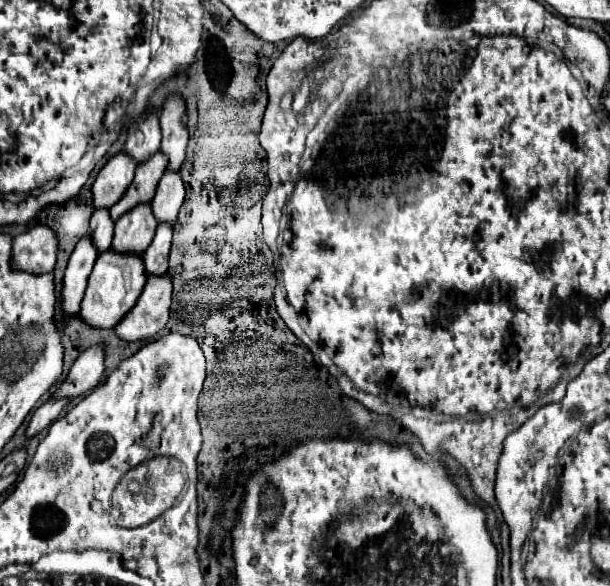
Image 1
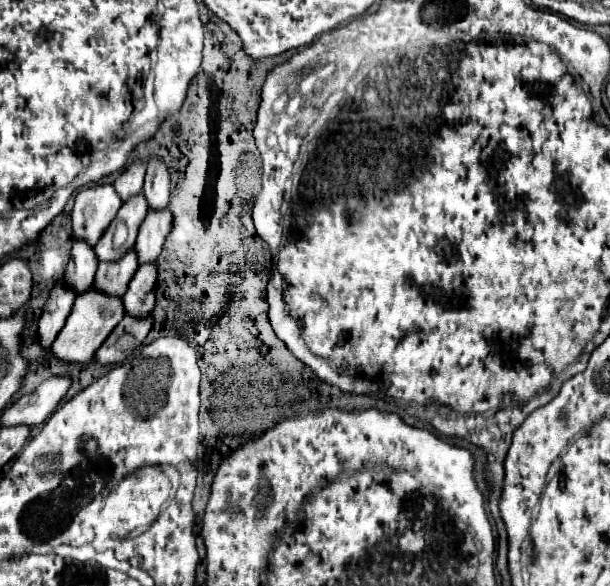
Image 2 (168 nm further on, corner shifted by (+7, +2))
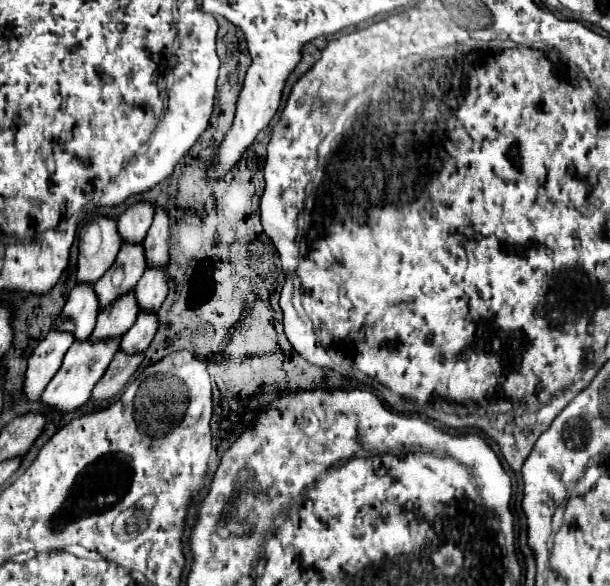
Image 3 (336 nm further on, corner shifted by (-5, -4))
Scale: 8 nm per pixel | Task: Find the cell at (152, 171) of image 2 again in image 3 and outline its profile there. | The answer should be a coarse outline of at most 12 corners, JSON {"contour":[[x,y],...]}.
{"contour":[[156,207],[144,239],[146,263],[168,263],[170,217]]}

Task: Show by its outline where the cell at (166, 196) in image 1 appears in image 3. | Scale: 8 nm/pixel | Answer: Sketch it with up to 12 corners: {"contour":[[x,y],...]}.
{"contour":[[146,267],[134,289],[140,311],[160,309],[168,295],[166,267]]}

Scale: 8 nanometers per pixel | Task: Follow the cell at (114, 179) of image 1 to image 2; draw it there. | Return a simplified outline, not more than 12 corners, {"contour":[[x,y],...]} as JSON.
{"contour":[[112,185],[76,195],[72,235],[90,247],[122,201]]}

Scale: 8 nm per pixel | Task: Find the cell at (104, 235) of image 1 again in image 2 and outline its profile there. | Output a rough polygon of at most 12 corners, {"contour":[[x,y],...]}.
{"contour":[[76,241],[64,273],[76,295],[92,287],[94,249]]}

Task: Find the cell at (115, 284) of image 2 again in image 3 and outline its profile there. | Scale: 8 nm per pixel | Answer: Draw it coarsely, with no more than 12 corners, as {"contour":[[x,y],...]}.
{"contour":[[134,291],[106,305],[92,339],[128,331],[138,315]]}

